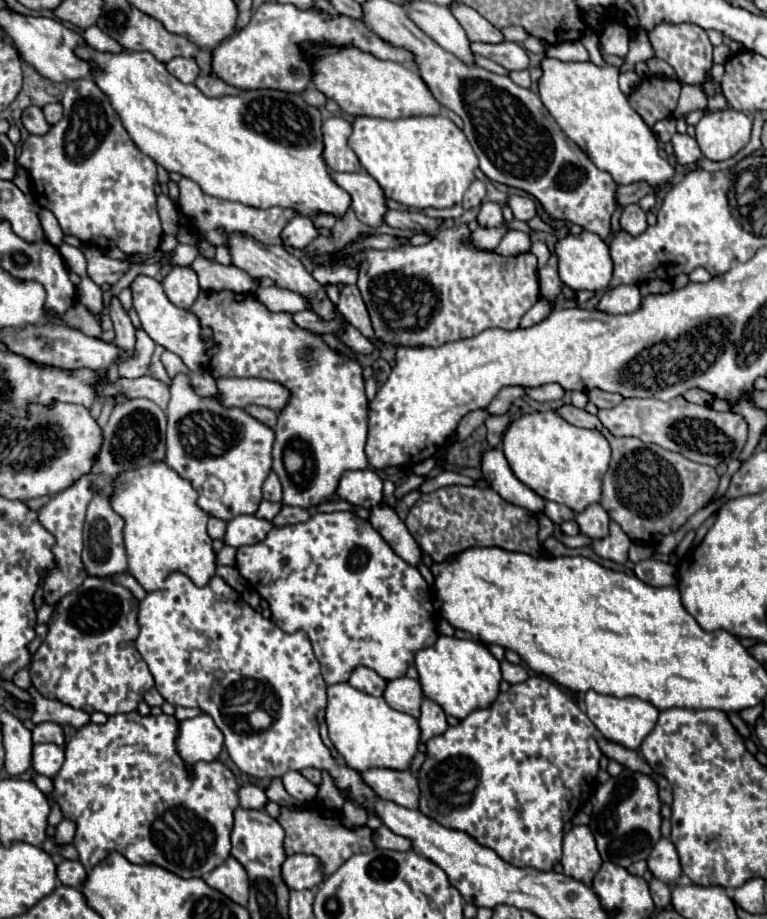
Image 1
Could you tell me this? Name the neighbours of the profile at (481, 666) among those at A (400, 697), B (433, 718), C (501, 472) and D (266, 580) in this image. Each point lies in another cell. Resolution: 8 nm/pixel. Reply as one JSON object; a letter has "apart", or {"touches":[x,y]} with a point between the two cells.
{"A":{"touches":[421,688]},"B":{"touches":[438,706]},"C":"apart","D":{"touches":[424,647]}}

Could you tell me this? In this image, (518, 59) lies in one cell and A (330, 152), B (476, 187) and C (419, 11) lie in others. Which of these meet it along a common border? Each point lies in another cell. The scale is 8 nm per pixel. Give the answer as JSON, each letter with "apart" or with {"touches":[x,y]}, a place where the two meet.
{"A":"apart","B":"apart","C":{"touches":[472,49]}}

